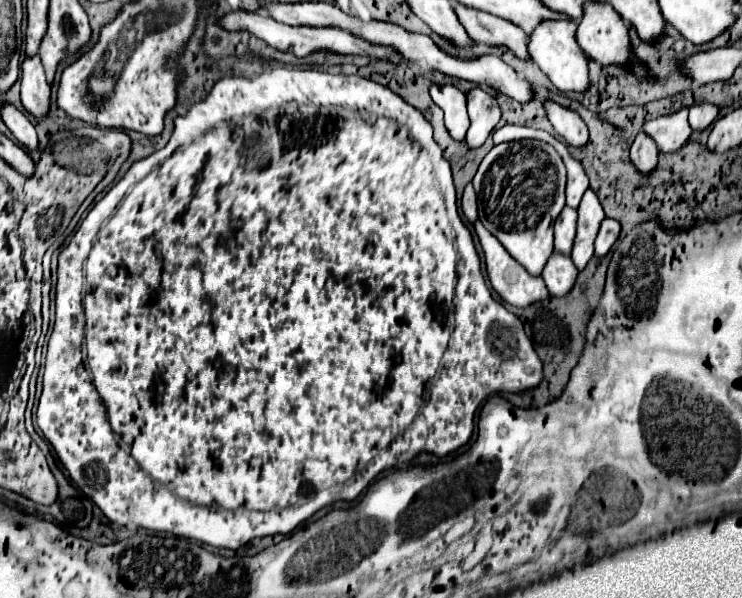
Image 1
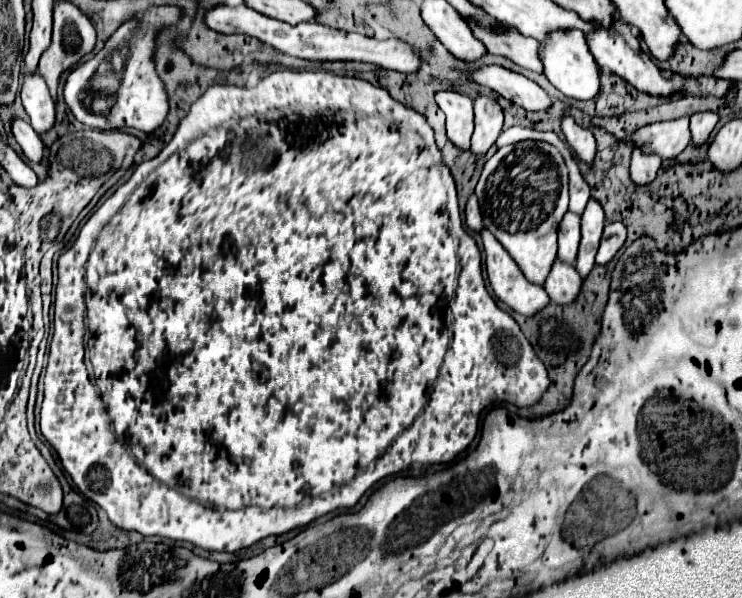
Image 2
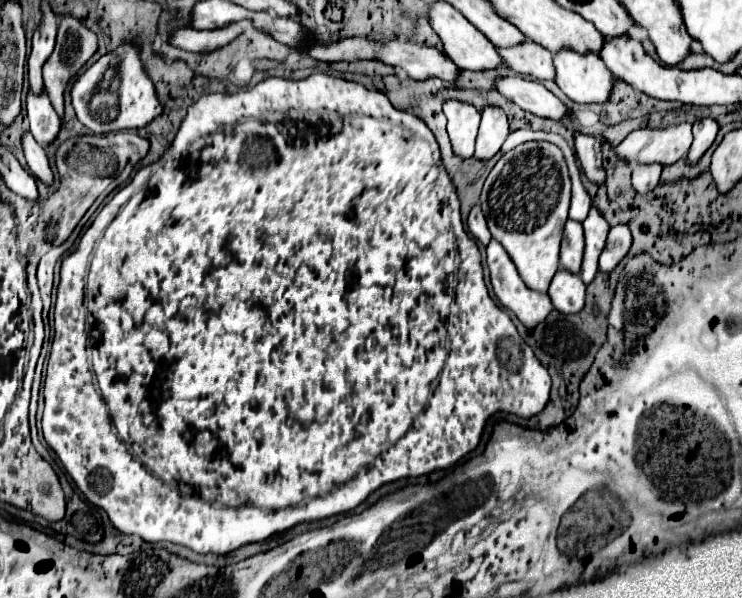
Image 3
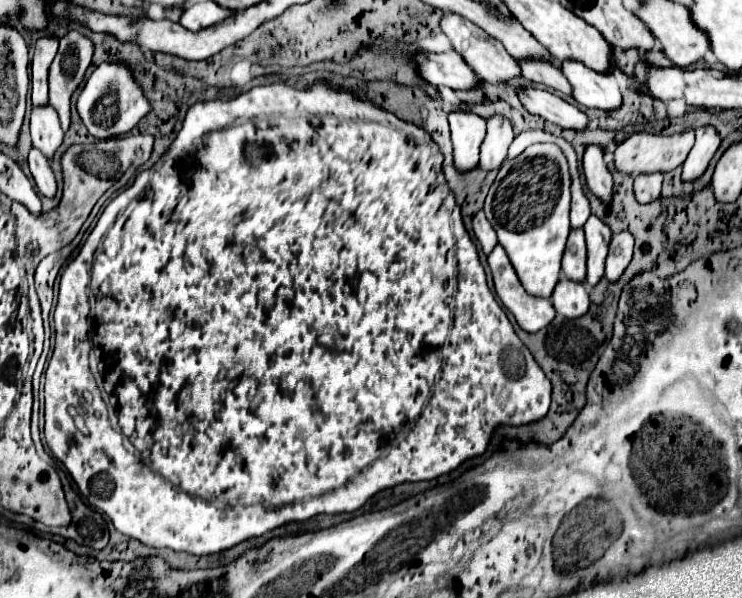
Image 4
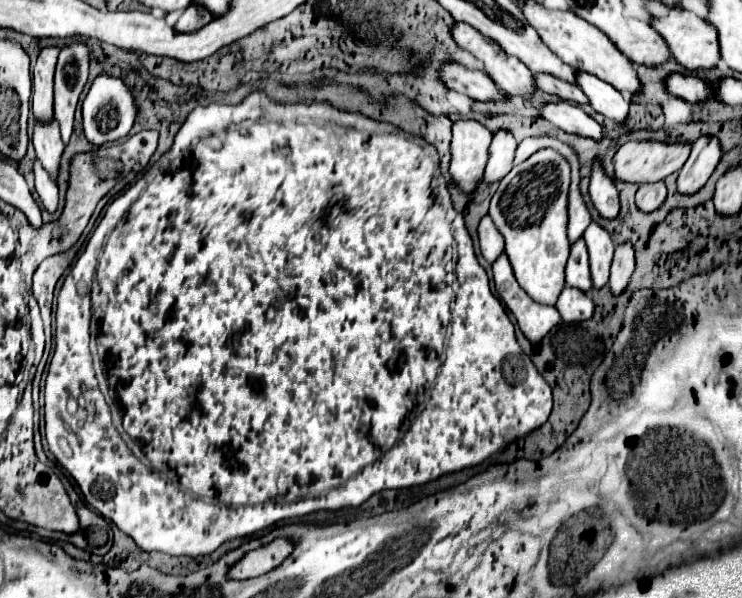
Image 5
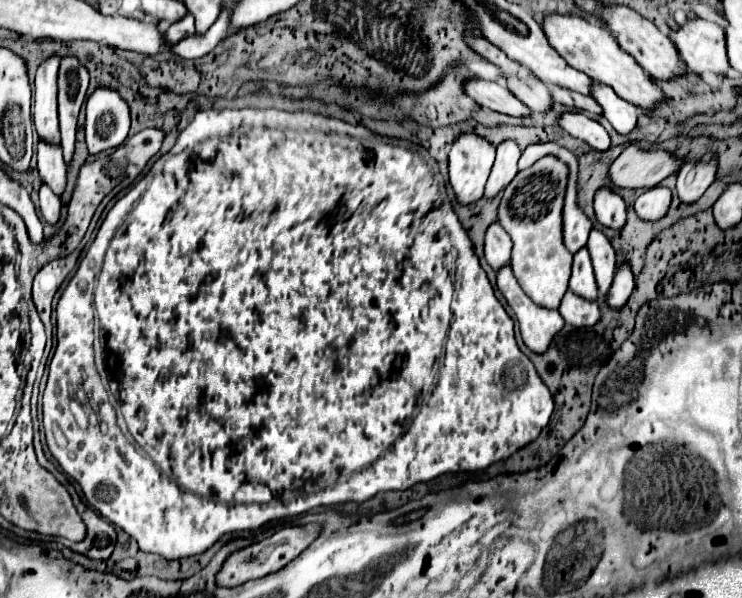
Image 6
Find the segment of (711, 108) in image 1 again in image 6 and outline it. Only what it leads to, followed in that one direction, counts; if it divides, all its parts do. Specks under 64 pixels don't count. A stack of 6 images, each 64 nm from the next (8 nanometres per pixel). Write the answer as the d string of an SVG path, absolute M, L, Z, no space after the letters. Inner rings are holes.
M712 156L710 160L700 158L700 160L688 160L680 170L678 170L678 182L676 182L676 192L682 202L690 204L696 202L706 188L712 184L716 178L718 170L718 158Z

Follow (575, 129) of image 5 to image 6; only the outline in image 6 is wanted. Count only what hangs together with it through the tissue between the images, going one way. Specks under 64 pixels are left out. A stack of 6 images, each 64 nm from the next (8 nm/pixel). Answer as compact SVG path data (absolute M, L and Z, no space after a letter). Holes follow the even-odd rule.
M568 110L568 112L562 112L556 116L558 120L558 126L564 128L570 136L574 138L580 138L584 142L588 142L592 148L596 150L608 150L612 146L610 142L610 136L608 132L604 130L604 126L592 118L588 118L586 114L582 112L576 112L576 110Z

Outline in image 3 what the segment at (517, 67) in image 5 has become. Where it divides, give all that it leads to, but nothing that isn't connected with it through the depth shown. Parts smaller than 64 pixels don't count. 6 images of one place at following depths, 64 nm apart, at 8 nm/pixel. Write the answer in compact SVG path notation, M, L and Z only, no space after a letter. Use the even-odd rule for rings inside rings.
M446 2L432 4L430 14L428 14L428 22L430 22L432 30L442 38L444 50L456 66L466 68L466 70L494 70L504 64L502 58L498 56L498 52L494 50L494 44L450 4L446 4Z

